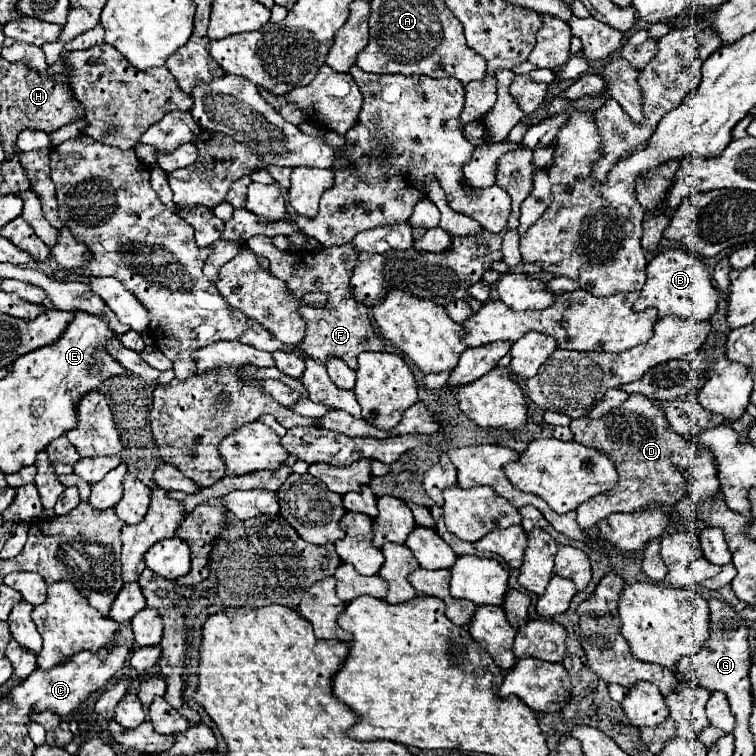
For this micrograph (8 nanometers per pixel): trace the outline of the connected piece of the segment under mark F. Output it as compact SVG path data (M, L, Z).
M254 236L248 242L248 248L258 256L268 258L270 270L276 278L284 280L286 286L298 296L304 298L310 292L328 294L328 302L320 308L316 306L300 306L302 317L308 323L304 340L300 347L318 362L326 362L330 356L344 360L352 370L358 368L356 356L364 350L384 350L384 342L376 336L372 322L368 318L368 308L358 304L350 292L350 274L358 264L358 250L348 242L346 246L322 248L322 250L278 250L272 244L270 236Z

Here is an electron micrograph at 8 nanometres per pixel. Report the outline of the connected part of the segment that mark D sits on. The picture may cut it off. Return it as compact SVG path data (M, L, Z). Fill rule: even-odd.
M630 394L626 402L598 420L588 416L572 420L570 430L576 442L606 454L618 470L618 484L614 490L598 494L576 508L576 522L582 530L590 530L596 522L614 512L638 512L648 506L670 508L686 496L686 474L696 448L678 432L670 430L662 410L650 398Z

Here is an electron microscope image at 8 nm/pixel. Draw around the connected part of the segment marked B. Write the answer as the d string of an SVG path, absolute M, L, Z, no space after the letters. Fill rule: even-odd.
M670 248L656 254L646 266L646 284L640 290L640 298L632 306L636 312L646 308L656 308L658 318L676 316L682 320L706 322L716 314L718 308L718 292L712 286L710 272L706 266L688 254L684 248Z

